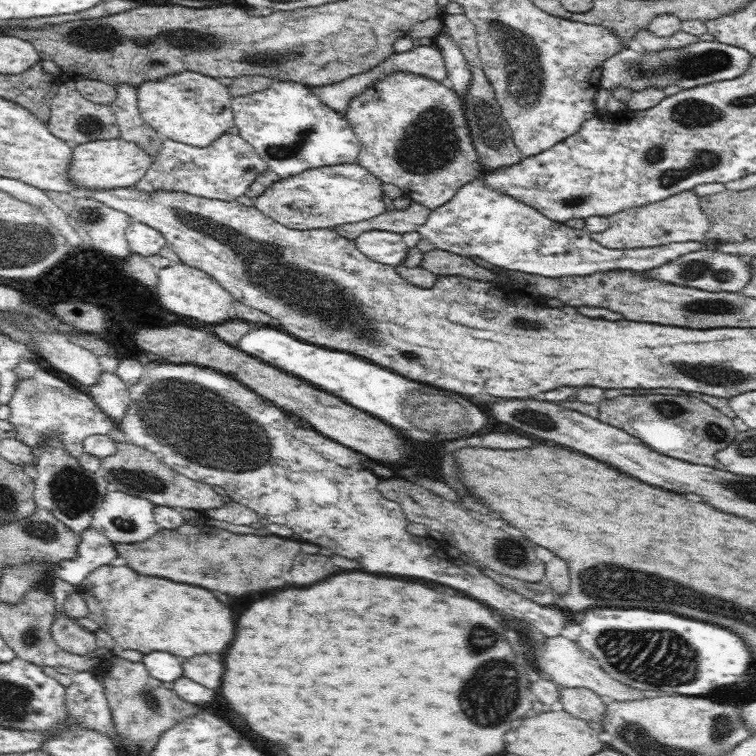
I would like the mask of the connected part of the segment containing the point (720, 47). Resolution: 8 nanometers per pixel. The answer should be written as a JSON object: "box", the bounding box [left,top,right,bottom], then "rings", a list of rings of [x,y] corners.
{"box":[600,42,754,92],"rings":[[[696,42],[680,49],[662,49],[658,52],[636,52],[628,47],[617,52],[603,62],[600,87],[612,92],[616,87],[628,87],[628,90],[640,91],[649,86],[668,90],[687,90],[720,80],[738,78],[754,56],[742,48],[720,42]]]}

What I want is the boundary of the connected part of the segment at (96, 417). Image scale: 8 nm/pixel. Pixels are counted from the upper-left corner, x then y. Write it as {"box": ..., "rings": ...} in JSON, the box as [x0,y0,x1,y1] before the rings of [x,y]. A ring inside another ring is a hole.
{"box":[10,378,116,457],"rings":[[[34,378],[16,380],[16,392],[10,398],[10,408],[12,416],[10,422],[18,428],[18,438],[26,442],[29,450],[38,454],[40,447],[50,446],[50,443],[60,443],[68,455],[79,457],[84,453],[82,440],[90,435],[106,435],[116,423],[107,414],[104,414],[98,405],[88,398],[82,391],[60,390],[52,386],[44,386],[36,382]]]}

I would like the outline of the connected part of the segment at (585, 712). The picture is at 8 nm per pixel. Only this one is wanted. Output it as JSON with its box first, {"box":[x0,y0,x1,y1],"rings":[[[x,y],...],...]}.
{"box":[560,686,605,722],"rings":[[[560,686],[563,710],[582,720],[600,722],[605,714],[605,699],[589,688],[564,688]]]}

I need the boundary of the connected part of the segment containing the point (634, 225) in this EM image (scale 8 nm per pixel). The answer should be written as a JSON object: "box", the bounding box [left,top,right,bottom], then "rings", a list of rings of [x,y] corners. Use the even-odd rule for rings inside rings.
{"box":[591,190,710,248],"rings":[[[686,190],[684,192],[679,192],[674,196],[669,196],[666,200],[661,200],[658,203],[646,204],[641,207],[634,207],[625,211],[617,212],[615,215],[610,215],[607,229],[604,230],[604,232],[591,233],[591,237],[606,248],[648,248],[670,243],[702,241],[707,239],[705,234],[709,231],[709,228],[710,223],[708,217],[704,214],[704,211],[700,206],[699,197],[693,190]]]}

